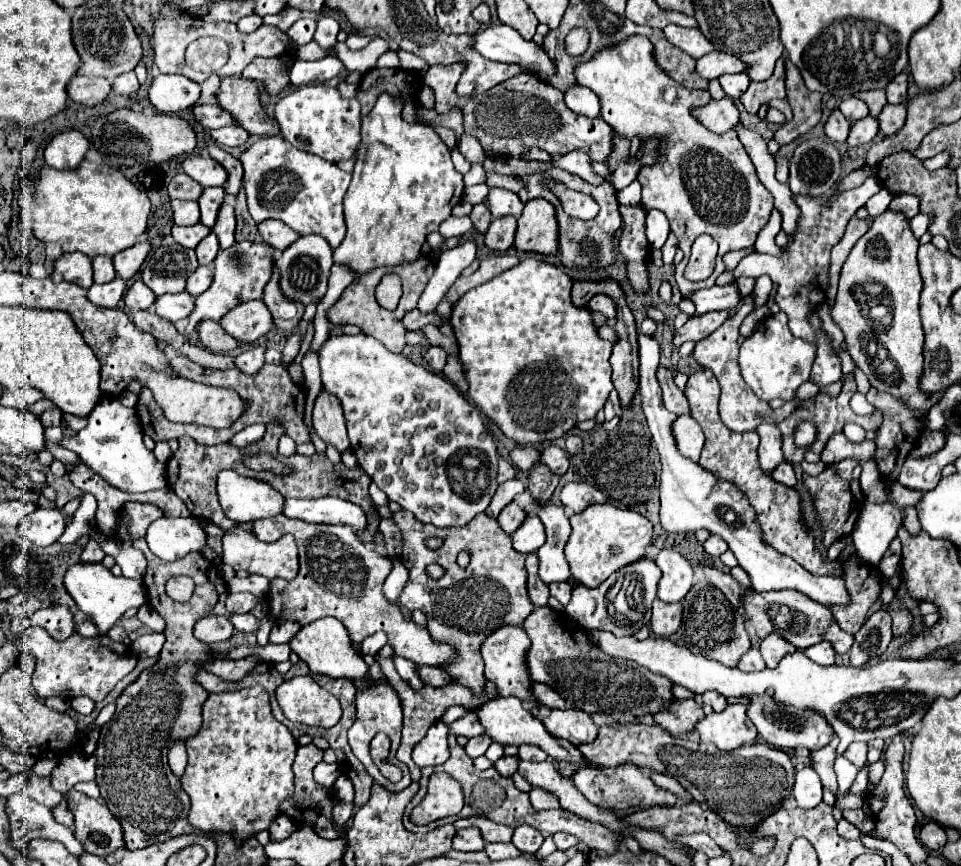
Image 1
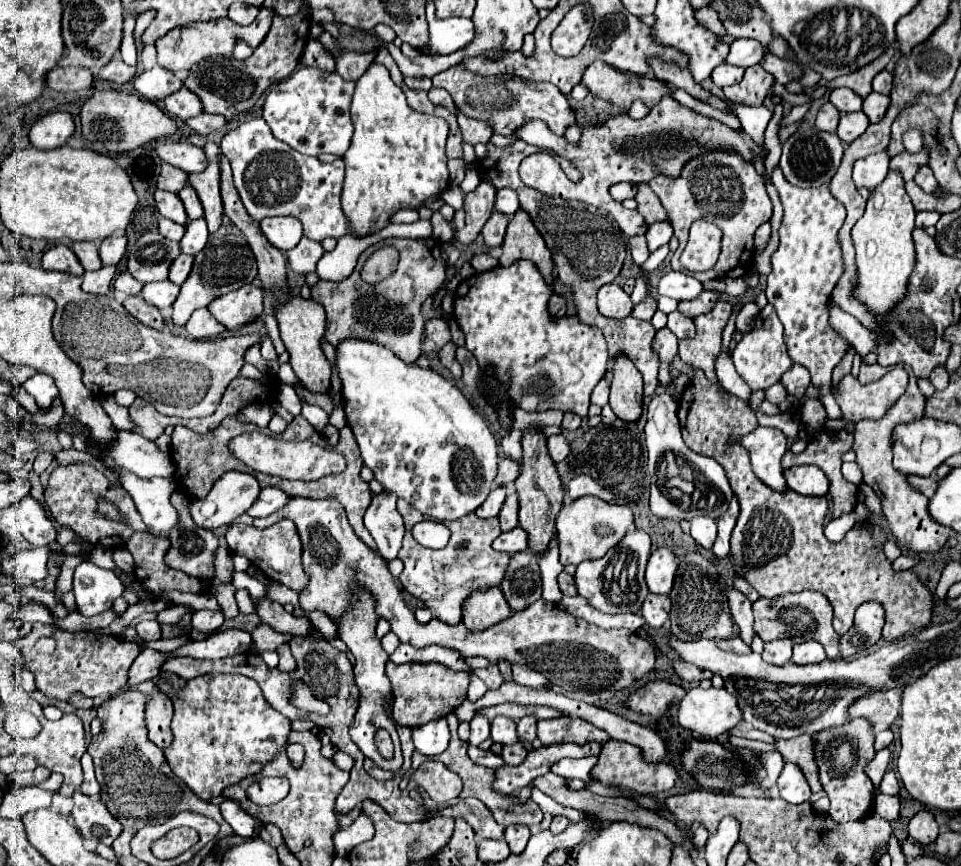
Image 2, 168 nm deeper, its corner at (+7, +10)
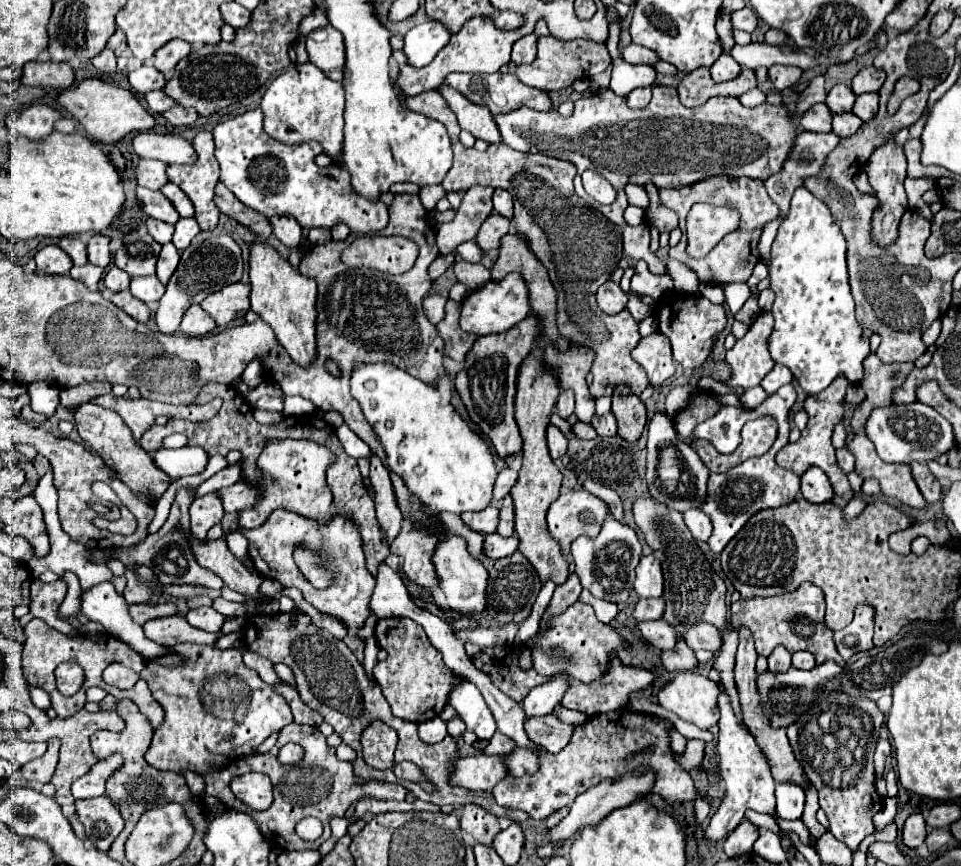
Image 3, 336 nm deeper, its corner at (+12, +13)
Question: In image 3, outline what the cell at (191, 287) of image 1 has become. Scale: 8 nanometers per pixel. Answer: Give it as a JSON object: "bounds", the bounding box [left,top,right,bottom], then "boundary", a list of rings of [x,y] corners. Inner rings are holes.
{"bounds":[157,243,179,285],"boundary":[[[167,243],[163,245],[161,253],[159,253],[159,259],[157,259],[157,279],[167,285],[169,277],[173,275],[173,271],[177,269],[177,263],[179,263],[179,251],[175,249],[173,243]]]}

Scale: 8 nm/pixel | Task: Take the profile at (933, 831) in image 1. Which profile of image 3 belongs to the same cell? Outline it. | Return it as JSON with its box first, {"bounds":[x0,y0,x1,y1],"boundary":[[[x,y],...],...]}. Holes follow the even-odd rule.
{"bounds":[901,813,927,849],"boundary":[[[915,813],[905,821],[901,837],[903,837],[903,845],[909,849],[917,849],[925,841],[927,825],[925,825],[925,819],[921,813]]]}

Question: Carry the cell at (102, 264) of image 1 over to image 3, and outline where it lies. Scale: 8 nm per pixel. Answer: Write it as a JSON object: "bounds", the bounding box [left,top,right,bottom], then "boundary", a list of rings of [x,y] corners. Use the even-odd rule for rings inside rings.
{"bounds":[57,237,87,265],"boundary":[[[63,237],[57,243],[73,261],[73,265],[85,265],[87,263],[87,247],[79,237]]]}

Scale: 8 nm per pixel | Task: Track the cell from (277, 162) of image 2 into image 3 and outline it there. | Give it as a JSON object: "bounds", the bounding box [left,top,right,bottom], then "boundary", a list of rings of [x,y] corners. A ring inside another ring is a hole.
{"bounds":[213,109,389,233],"boundary":[[[251,109],[239,117],[219,121],[217,127],[213,129],[215,135],[215,157],[221,165],[221,183],[229,187],[229,191],[247,207],[265,213],[269,217],[273,215],[291,215],[295,217],[301,227],[325,227],[331,229],[337,223],[347,223],[351,231],[355,233],[375,233],[387,227],[389,213],[387,205],[381,201],[365,201],[361,199],[351,187],[349,187],[349,173],[343,169],[333,169],[323,171],[315,165],[315,157],[321,153],[319,143],[301,143],[301,145],[285,145],[281,141],[271,139],[263,131],[263,111],[261,109]]]}

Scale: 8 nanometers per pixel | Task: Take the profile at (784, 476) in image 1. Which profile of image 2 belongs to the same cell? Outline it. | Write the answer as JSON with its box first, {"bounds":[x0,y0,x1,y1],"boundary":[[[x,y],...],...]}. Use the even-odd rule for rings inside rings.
{"bounds":[784,466,828,496],"boundary":[[[794,466],[784,470],[786,486],[808,496],[824,496],[828,492],[828,478],[818,466]]]}

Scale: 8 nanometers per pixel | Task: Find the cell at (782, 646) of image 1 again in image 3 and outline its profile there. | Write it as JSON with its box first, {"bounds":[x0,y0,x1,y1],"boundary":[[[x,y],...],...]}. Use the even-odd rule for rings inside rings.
{"bounds":[769,647,791,673],"boundary":[[[777,647],[769,655],[769,671],[771,673],[785,673],[791,667],[791,653],[785,647]]]}

